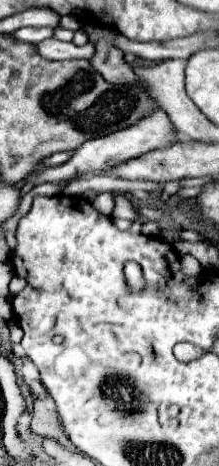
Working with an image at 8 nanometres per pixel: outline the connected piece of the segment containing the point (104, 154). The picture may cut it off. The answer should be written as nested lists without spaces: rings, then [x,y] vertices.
[[[153,109],[153,113],[149,113],[149,117],[141,117],[141,121],[137,121],[137,125],[129,125],[129,129],[119,129],[113,135],[97,137],[97,139],[91,139],[91,141],[83,143],[75,151],[73,159],[69,159],[65,165],[43,169],[43,171],[35,171],[35,173],[29,175],[29,179],[37,179],[37,183],[63,183],[63,181],[73,179],[75,175],[81,175],[81,173],[87,173],[87,171],[109,169],[113,165],[119,165],[119,163],[129,161],[133,157],[139,157],[145,151],[167,147],[167,145],[173,145],[177,141],[179,141],[177,131],[175,131],[173,123],[169,121],[167,113],[163,109]]]

